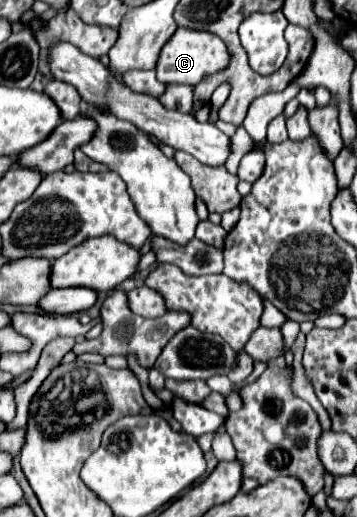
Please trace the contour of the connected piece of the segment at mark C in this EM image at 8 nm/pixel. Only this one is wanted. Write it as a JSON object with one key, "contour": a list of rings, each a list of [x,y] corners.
{"contour":[[[177,28],[175,36],[163,46],[155,72],[157,72],[157,80],[161,80],[163,84],[197,86],[205,76],[225,70],[229,62],[231,62],[231,52],[229,48],[225,48],[225,42],[219,36],[213,36],[211,32],[201,32],[201,30]]]}

